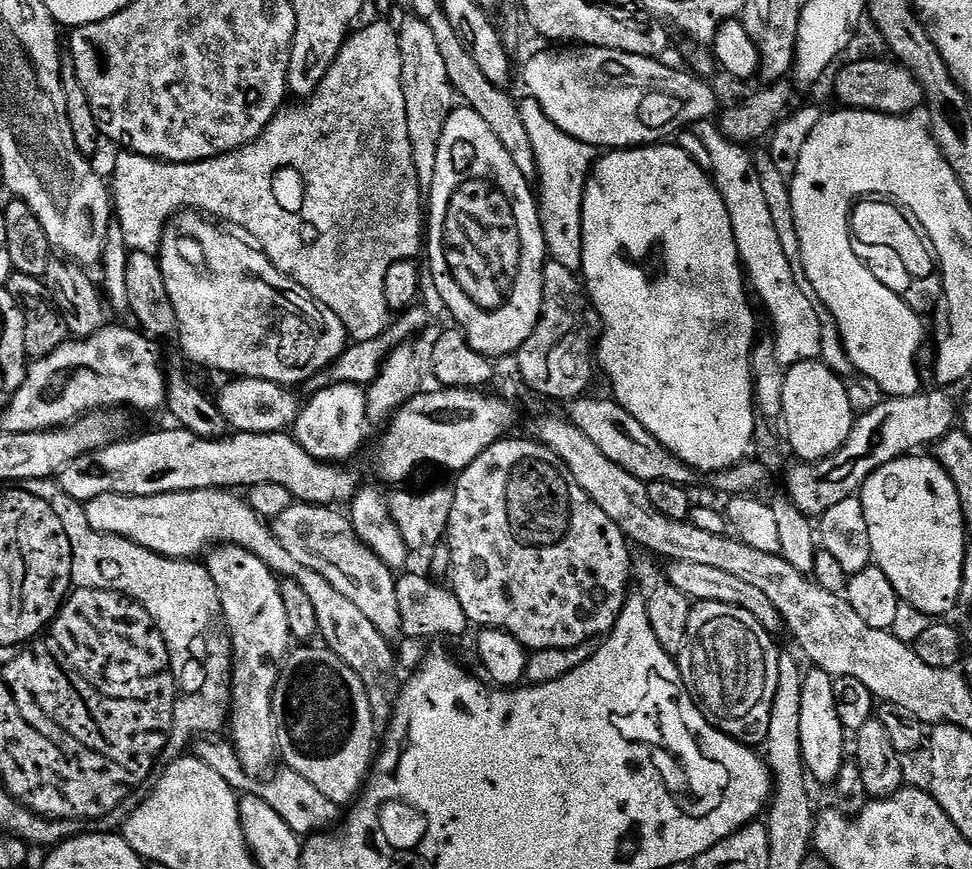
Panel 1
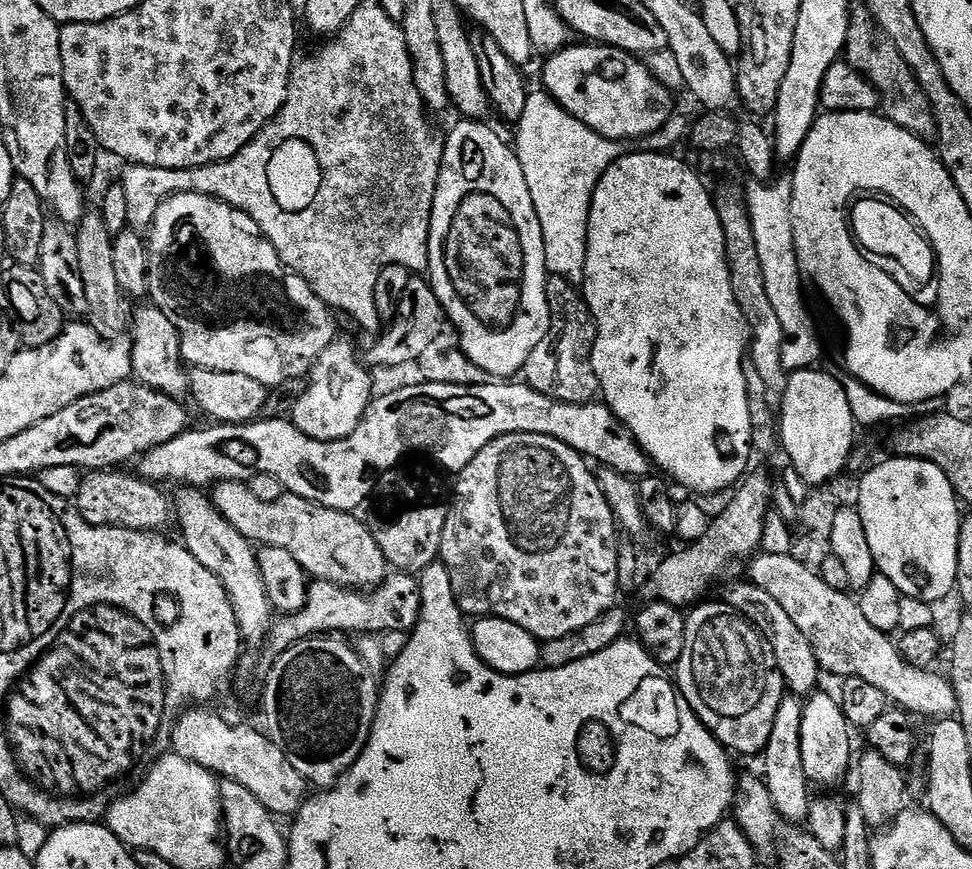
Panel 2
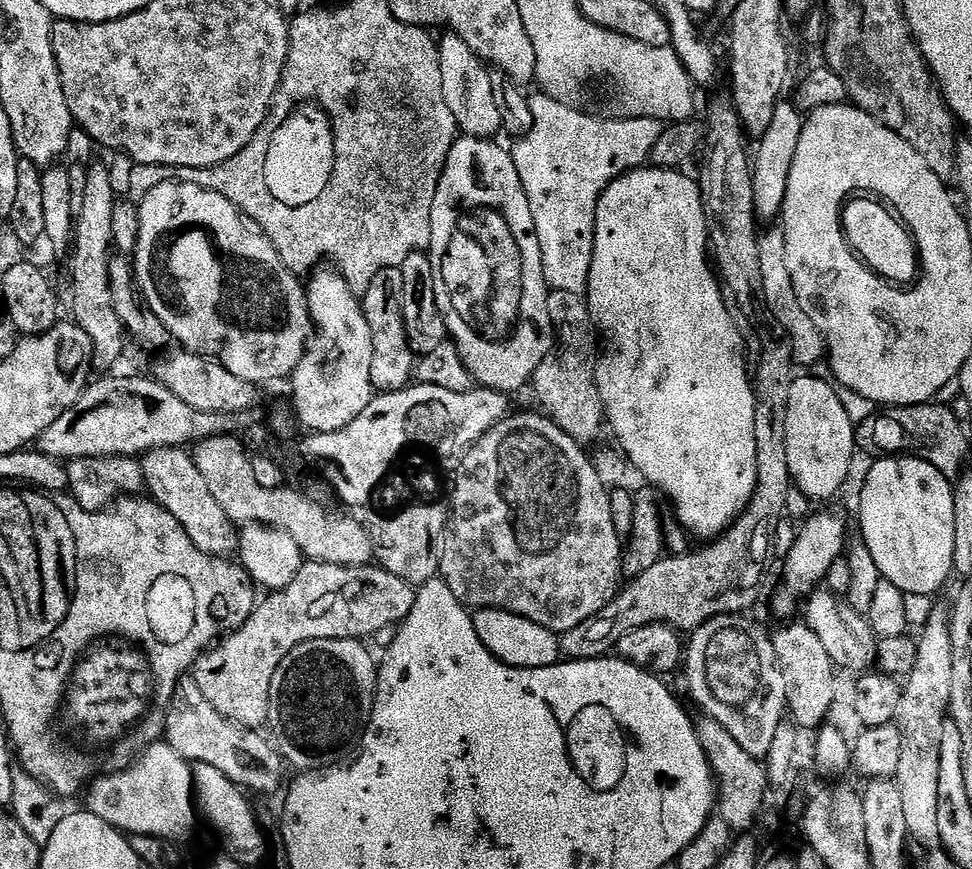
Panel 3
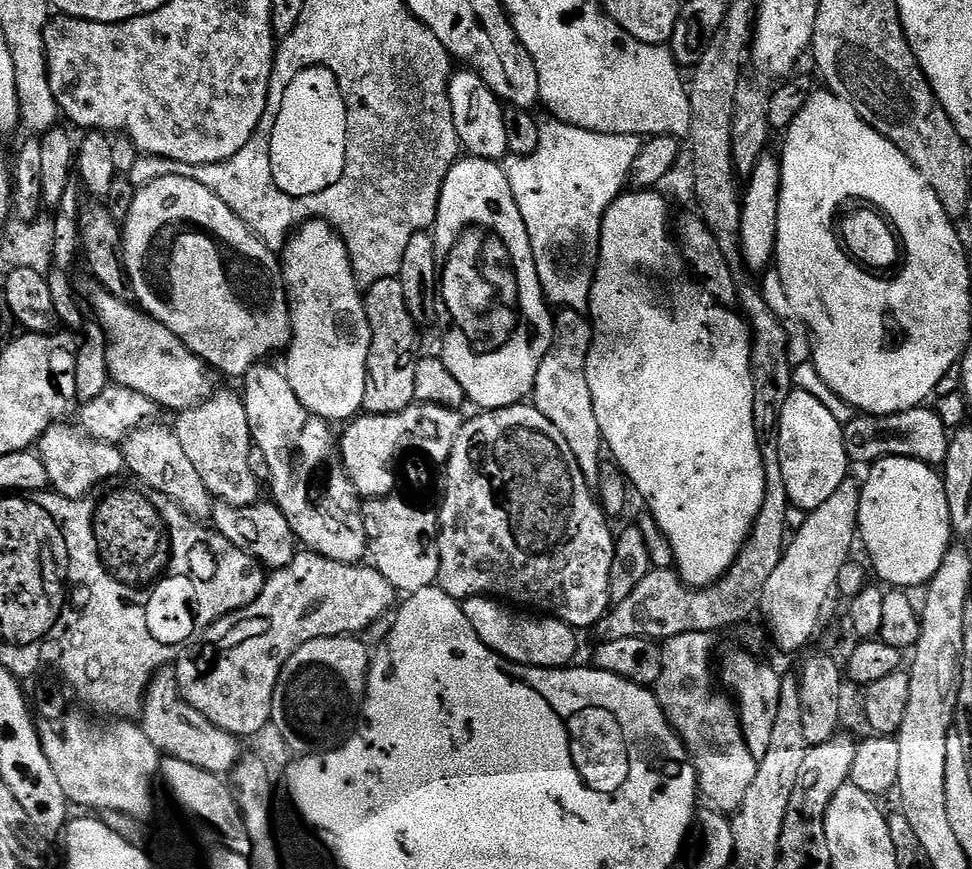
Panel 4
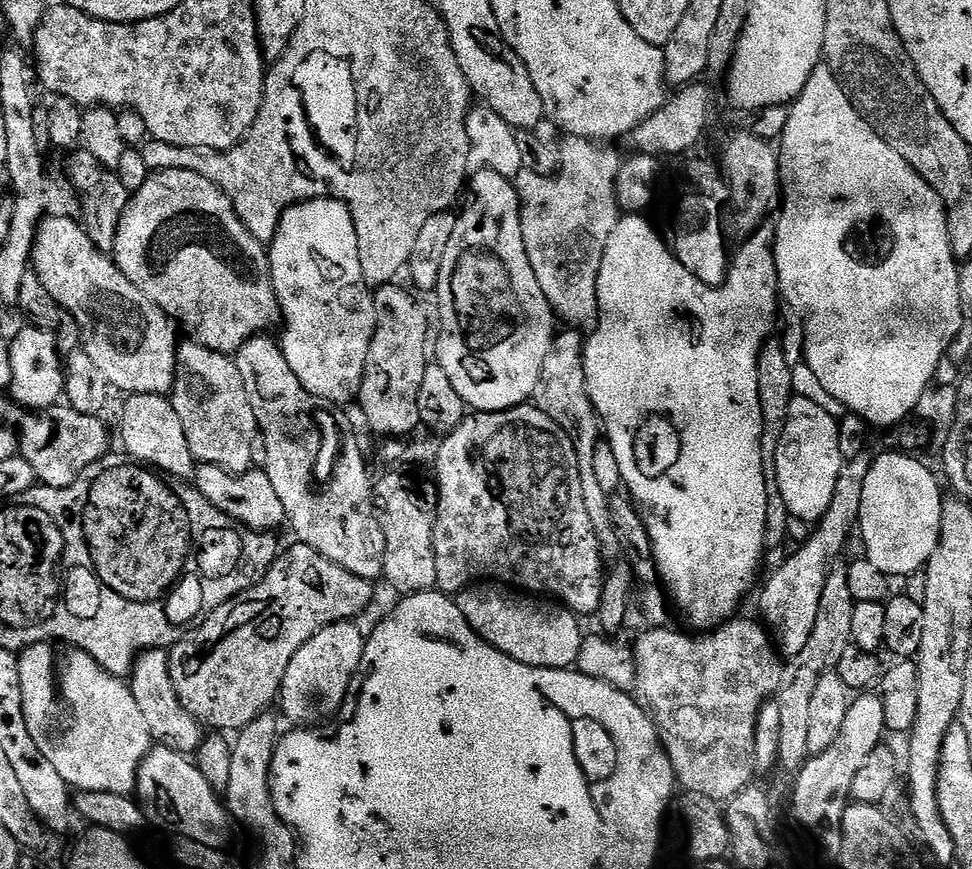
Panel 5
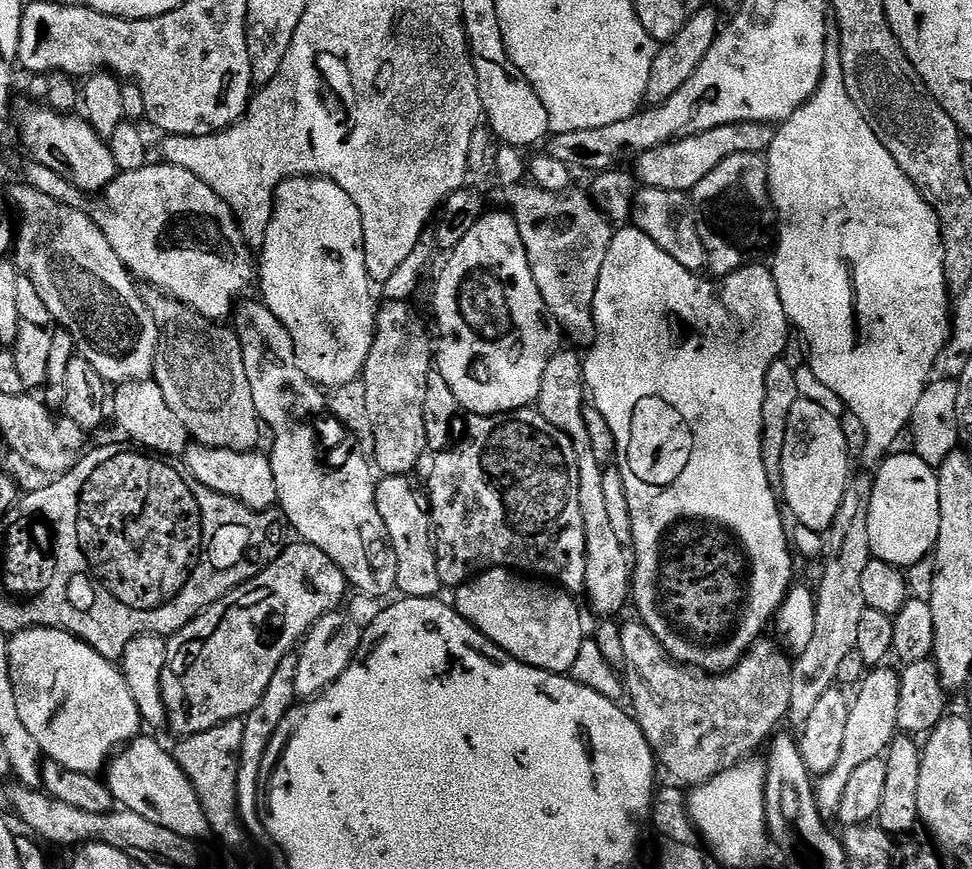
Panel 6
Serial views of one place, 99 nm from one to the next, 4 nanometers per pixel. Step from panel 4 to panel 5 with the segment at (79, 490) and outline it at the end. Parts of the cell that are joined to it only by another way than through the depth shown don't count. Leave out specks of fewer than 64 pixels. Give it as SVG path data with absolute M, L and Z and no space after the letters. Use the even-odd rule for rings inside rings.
M53 406L37 411L35 414L24 414L18 427L18 452L26 462L30 462L30 470L34 470L37 481L45 488L65 488L80 477L82 470L94 462L109 455L108 428L100 416L87 416L67 406Z

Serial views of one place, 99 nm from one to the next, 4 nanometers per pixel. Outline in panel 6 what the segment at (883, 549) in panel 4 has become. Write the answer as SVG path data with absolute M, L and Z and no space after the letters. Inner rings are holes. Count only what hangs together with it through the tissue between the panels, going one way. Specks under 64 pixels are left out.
M911 451L889 455L875 469L870 494L870 550L873 557L901 570L930 556L938 538L937 469Z

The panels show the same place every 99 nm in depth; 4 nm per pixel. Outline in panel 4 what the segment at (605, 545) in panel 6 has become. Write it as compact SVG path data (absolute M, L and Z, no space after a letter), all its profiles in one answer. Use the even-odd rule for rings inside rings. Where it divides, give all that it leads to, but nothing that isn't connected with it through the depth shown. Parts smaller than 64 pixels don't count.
M569 308L559 309L554 316L550 350L538 366L538 378L530 397L531 403L566 438L574 459L586 478L586 482L596 489L600 477L602 457L605 455L604 439L598 430L598 418L594 418L594 398L590 394L590 382L586 382L586 358L592 345L592 322L585 313Z

